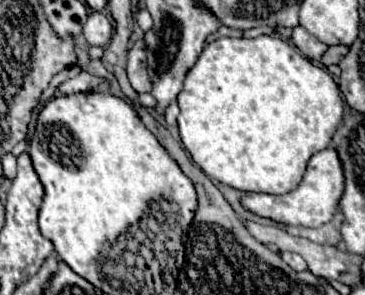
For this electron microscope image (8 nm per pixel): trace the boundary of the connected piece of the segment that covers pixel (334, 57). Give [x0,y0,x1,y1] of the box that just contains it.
[320,46,348,66]

